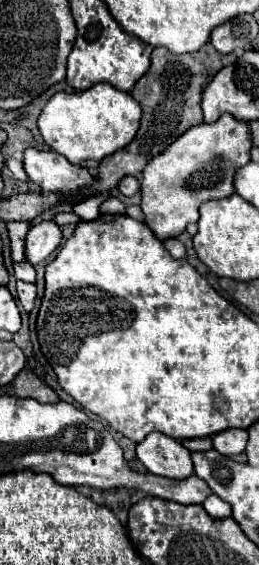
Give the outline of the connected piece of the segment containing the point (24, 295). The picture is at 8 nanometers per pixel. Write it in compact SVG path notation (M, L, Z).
M18 280L16 290L18 290L18 300L20 300L22 308L26 312L30 312L34 308L34 300L36 300L36 284L28 284L28 282Z

